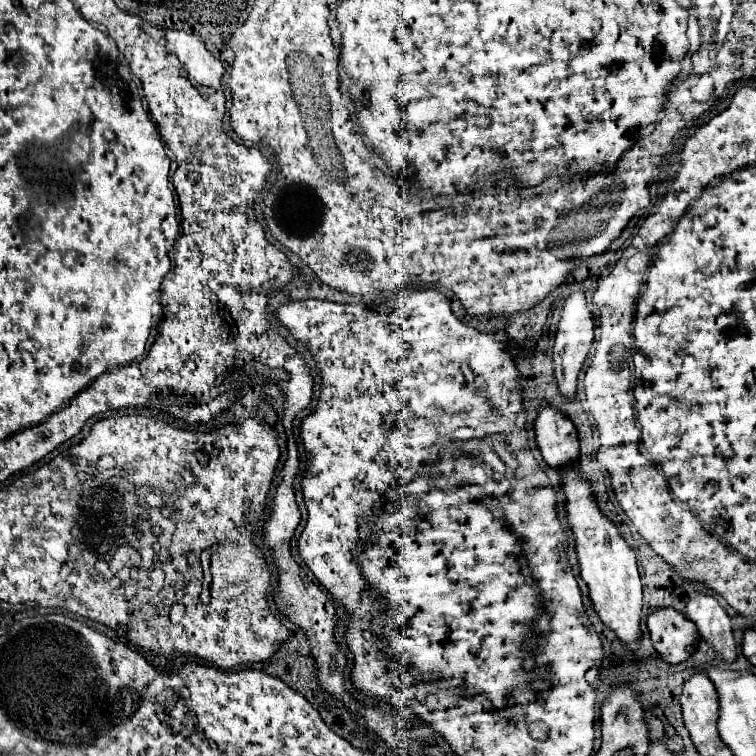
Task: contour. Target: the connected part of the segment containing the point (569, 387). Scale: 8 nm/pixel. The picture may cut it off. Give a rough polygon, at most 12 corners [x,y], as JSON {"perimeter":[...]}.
{"perimeter":[[582,290],[562,308],[554,374],[566,398],[594,338],[594,314]]}

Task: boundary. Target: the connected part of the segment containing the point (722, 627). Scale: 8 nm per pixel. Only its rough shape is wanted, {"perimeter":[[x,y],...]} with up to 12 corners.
{"perimeter":[[696,592],[686,618],[724,660],[736,658],[730,616],[714,596]]}

